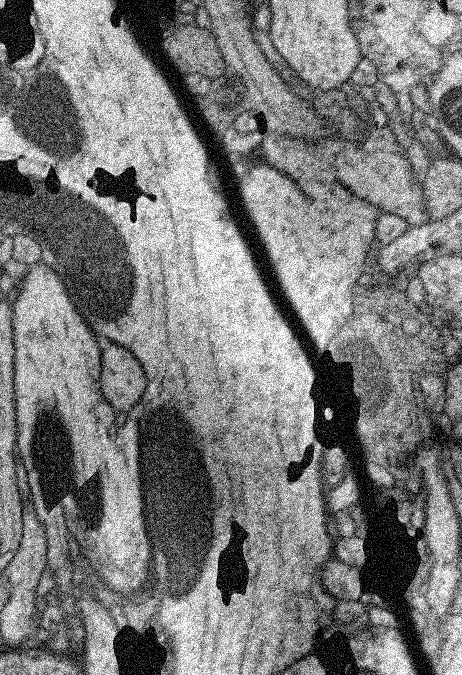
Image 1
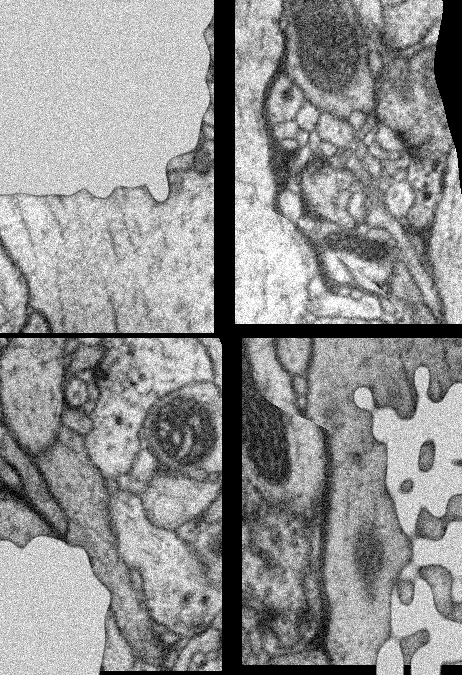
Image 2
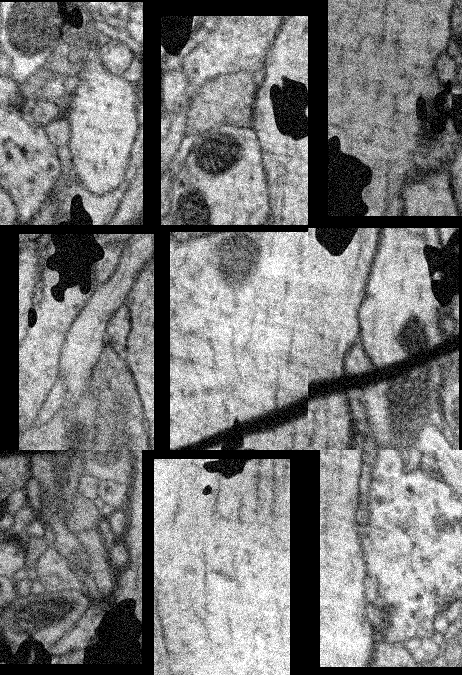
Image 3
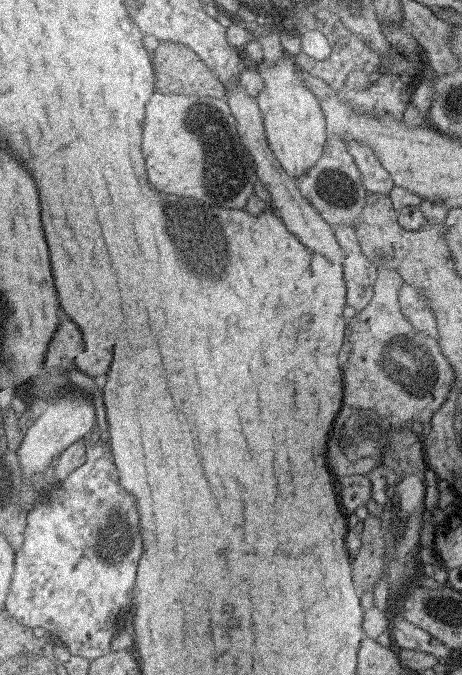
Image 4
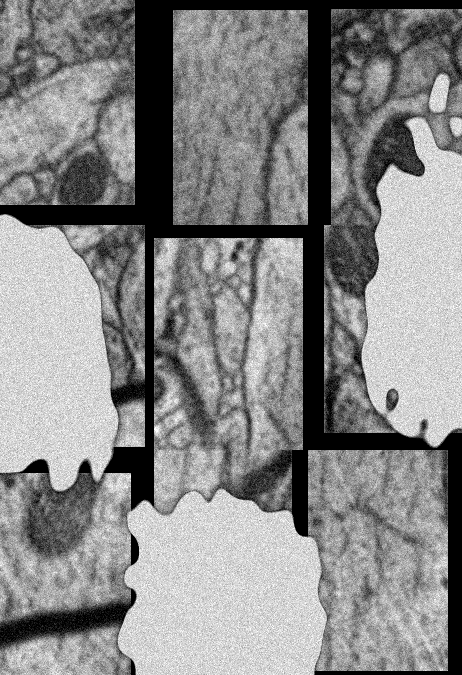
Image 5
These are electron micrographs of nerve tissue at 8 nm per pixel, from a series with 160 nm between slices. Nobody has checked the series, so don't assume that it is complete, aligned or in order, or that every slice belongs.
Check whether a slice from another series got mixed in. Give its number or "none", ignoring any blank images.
none

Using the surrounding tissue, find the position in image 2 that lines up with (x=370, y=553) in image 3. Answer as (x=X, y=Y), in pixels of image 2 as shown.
(x=324, y=566)

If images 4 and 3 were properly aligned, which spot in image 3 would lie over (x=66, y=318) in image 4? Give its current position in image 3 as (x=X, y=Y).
(x=361, y=330)

